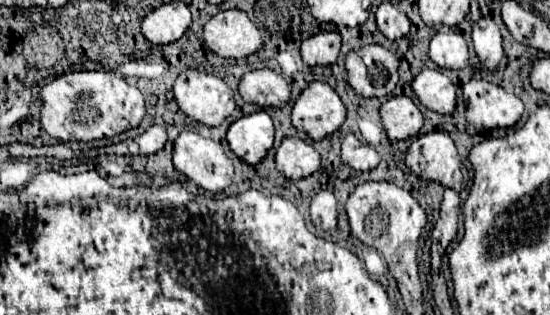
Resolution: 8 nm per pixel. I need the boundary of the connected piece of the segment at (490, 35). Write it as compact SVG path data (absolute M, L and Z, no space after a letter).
M479 18L473 24L473 46L479 60L489 68L497 68L503 58L503 38L491 18Z

